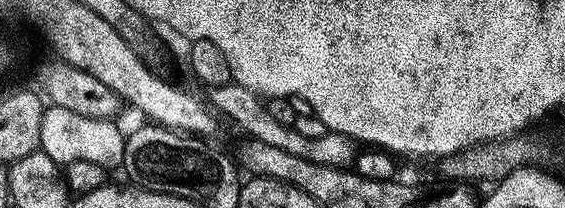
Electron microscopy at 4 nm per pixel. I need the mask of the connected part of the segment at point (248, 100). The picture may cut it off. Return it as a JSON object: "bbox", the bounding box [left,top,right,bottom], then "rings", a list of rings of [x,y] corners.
{"bbox":[209,85,357,168],"rings":[[[238,85],[216,87],[210,92],[209,103],[220,116],[232,119],[237,126],[252,139],[265,141],[265,145],[273,145],[277,149],[285,149],[285,153],[294,153],[297,157],[305,157],[305,161],[313,161],[317,165],[350,168],[354,164],[357,147],[345,135],[328,133],[325,137],[304,137],[294,127],[281,125],[281,121],[273,121],[273,113],[269,113],[266,102],[255,92]]]}

